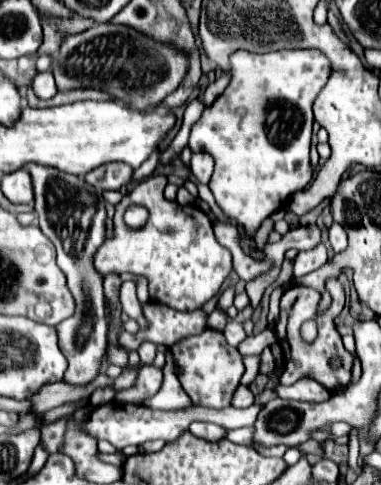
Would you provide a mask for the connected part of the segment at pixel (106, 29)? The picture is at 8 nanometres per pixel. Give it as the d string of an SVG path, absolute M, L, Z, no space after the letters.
M100 23L84 33L66 37L58 55L52 59L52 75L58 91L74 87L104 89L138 111L156 107L168 93L172 93L186 75L186 57L170 45L158 45L142 33L124 25Z

